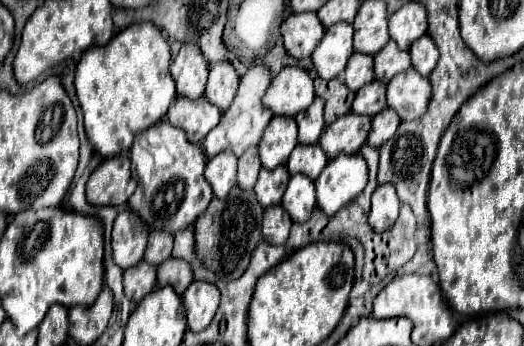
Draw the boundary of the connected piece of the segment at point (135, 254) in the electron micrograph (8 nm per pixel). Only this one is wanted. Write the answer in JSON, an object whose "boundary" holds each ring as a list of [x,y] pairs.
{"boundary":[[[125,208],[119,212],[113,224],[113,260],[121,270],[127,270],[143,260],[143,252],[147,246],[147,232],[149,228],[141,218],[135,218],[135,214]]]}

